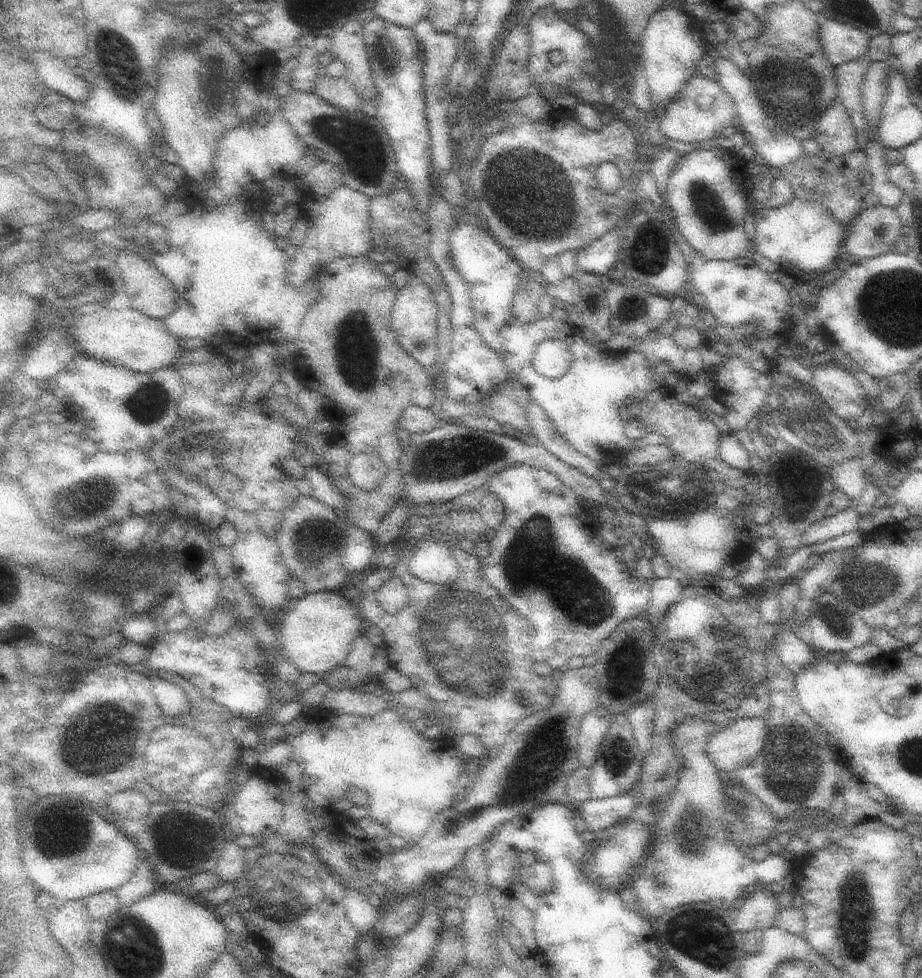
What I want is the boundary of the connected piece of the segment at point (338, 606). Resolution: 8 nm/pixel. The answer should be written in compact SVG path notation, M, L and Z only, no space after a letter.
M338 591L306 593L283 617L282 648L286 658L300 670L318 676L326 676L338 668L352 652L356 638L367 633L368 623L363 611L350 598Z

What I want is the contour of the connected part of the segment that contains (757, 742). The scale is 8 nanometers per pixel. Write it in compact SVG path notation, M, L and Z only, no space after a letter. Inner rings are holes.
M738 718L735 723L724 727L720 732L711 736L704 748L706 756L712 760L716 770L724 770L730 774L734 770L740 770L750 764L764 748L768 738L768 726L764 718Z

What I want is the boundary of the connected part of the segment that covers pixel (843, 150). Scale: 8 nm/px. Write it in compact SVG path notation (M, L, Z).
M839 99L820 114L813 137L821 146L821 150L836 156L848 156L858 148L855 128L848 110Z

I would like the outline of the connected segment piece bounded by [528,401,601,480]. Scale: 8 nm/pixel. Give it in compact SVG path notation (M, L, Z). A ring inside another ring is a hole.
M532 401L532 404L528 404L528 420L530 420L530 426L532 426L532 432L537 438L537 442L540 443L548 452L551 452L556 458L566 462L578 470L582 470L586 476L599 479L601 470L600 467L590 460L587 456L584 456L581 452L578 452L568 440L566 440L554 424L552 420L546 416L542 406L536 401Z

